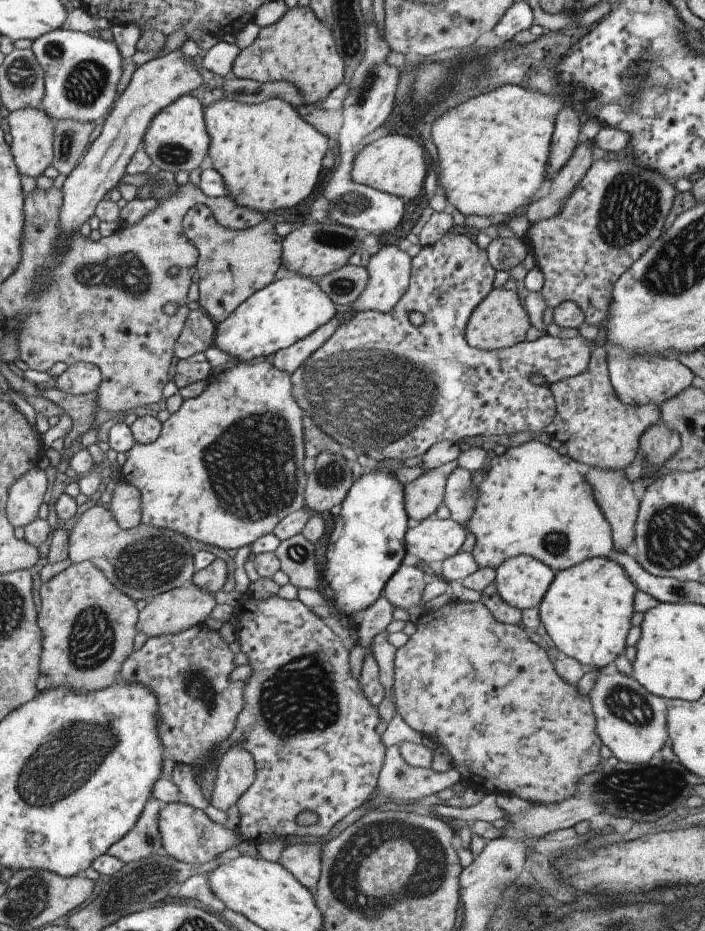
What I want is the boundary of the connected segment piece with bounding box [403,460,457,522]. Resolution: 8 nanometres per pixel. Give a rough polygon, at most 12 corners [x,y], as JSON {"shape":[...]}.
{"shape":[[456,460],[403,485],[407,518],[419,522],[444,500],[445,478]]}

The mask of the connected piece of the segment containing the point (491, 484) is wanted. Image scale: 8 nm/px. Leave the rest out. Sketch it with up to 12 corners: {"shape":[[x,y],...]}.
{"shape":[[537,440],[486,463],[470,551],[552,571],[608,558],[583,464]]}

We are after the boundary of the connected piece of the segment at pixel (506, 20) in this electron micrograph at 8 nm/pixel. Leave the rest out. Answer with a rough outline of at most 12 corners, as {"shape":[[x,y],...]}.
{"shape":[[514,2],[492,30],[505,43],[528,29],[533,16],[527,3]]}

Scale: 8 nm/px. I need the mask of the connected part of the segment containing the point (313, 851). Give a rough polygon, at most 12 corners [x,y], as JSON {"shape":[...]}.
{"shape":[[325,842],[284,846],[276,862],[313,894]]}

